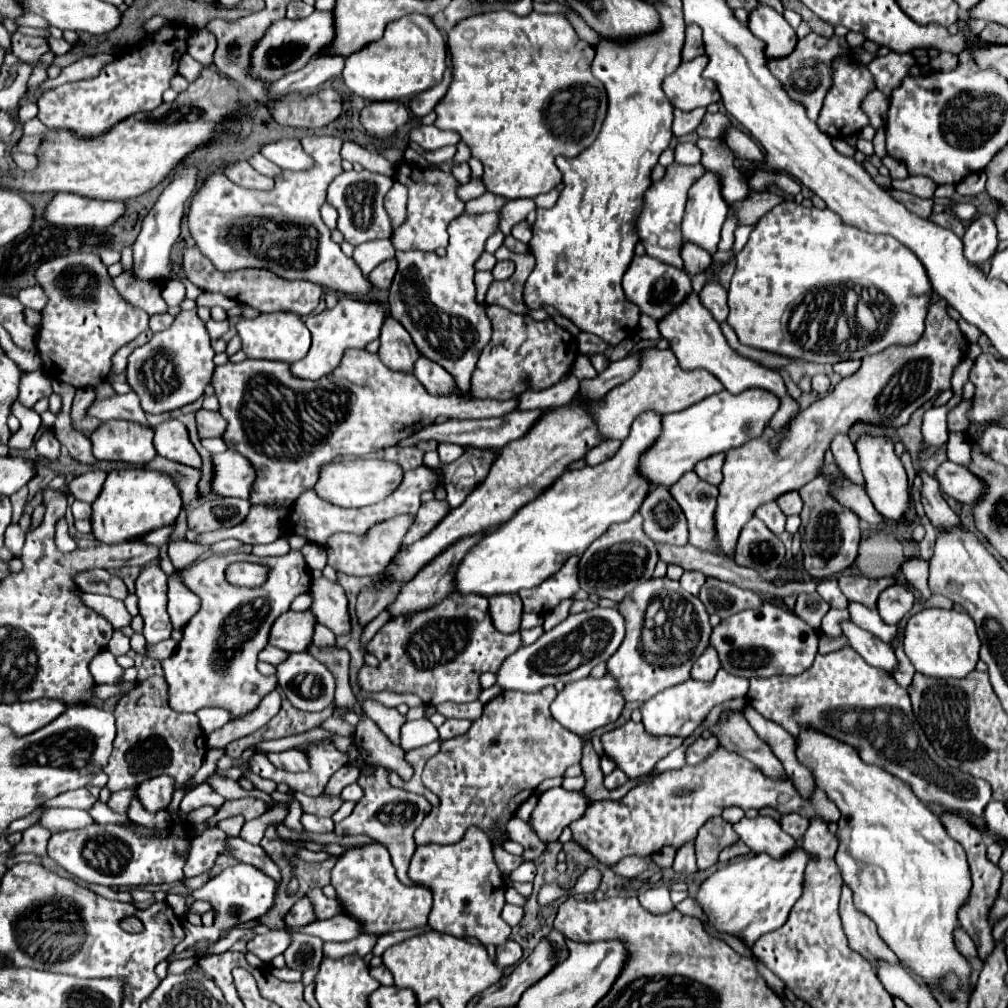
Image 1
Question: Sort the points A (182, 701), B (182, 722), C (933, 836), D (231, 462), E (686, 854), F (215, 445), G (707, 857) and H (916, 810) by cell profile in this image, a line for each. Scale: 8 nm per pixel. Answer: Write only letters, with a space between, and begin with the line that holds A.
A
B
C H
D
E
F
G

